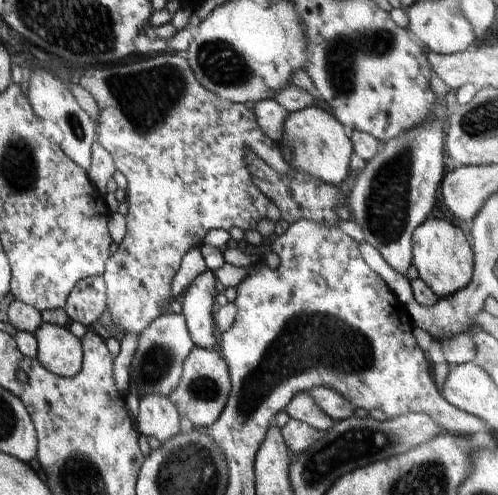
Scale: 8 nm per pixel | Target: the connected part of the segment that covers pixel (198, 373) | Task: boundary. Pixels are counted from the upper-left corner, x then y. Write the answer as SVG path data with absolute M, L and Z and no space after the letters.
M194 347L183 362L183 375L176 390L167 397L180 416L184 415L194 427L207 429L224 412L231 391L231 376L226 361L214 350Z

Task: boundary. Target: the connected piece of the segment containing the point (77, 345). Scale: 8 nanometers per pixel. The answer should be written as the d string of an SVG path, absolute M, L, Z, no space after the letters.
M43 323L34 332L37 336L37 359L44 368L59 377L76 376L83 363L81 339L66 328Z

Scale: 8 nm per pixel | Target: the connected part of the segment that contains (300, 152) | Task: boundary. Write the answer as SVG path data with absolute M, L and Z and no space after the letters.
M317 104L300 112L289 113L280 146L282 146L282 150L292 152L290 162L292 168L312 175L329 185L338 186L351 170L349 160L350 156L354 154L354 149L346 127Z

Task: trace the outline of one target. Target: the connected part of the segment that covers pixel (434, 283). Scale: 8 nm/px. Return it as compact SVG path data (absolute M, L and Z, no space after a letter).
M427 218L411 236L413 264L432 293L439 299L453 295L470 284L473 277L474 251L464 231L450 220Z

